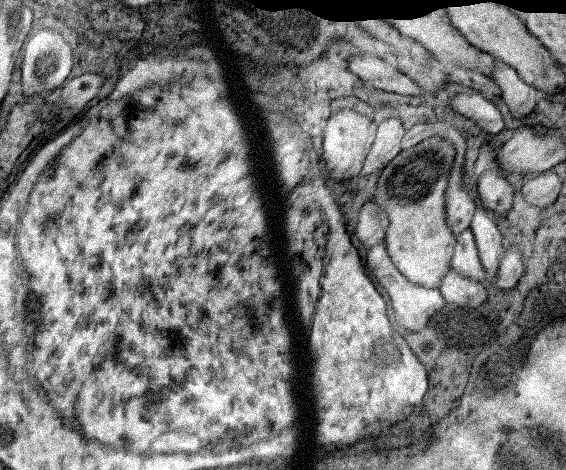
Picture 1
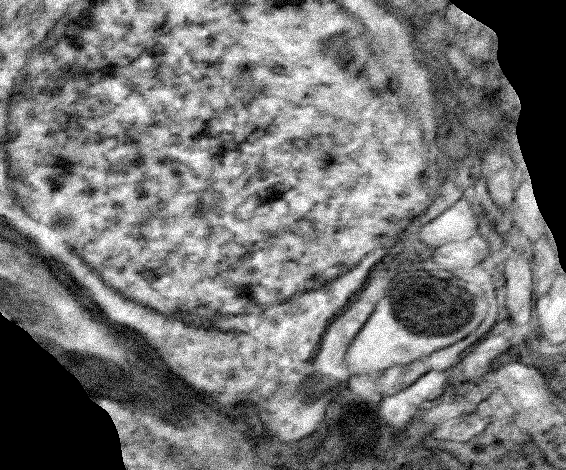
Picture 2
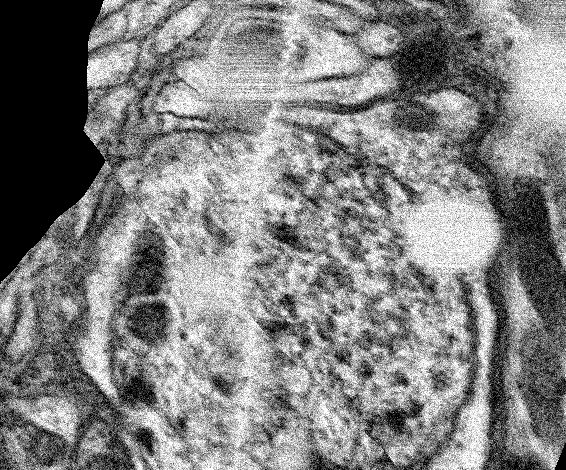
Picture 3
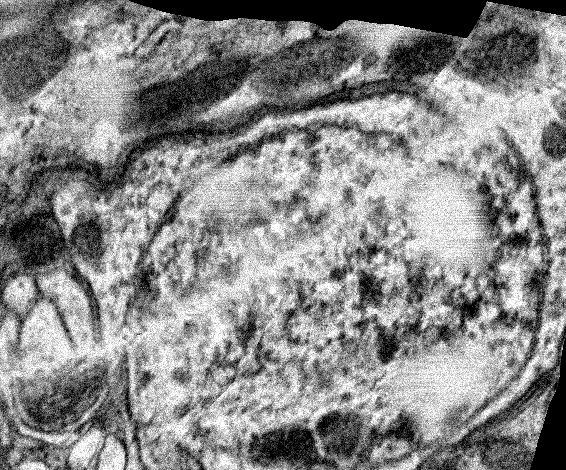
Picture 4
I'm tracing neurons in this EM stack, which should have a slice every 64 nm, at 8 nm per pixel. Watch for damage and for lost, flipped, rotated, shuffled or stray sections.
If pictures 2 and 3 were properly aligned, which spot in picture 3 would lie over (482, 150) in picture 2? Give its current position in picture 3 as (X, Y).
(116, 124)

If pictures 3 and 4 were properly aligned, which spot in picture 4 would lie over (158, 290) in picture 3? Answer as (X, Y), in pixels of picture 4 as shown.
(307, 430)

